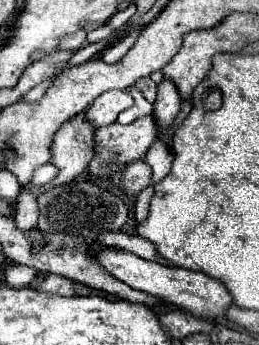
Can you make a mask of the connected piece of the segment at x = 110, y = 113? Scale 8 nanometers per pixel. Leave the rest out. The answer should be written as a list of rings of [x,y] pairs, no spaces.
[[[128,89],[106,91],[100,97],[96,97],[96,101],[90,105],[86,117],[96,127],[102,127],[102,125],[114,123],[118,119],[118,113],[128,107],[132,107],[132,95],[128,93]]]

